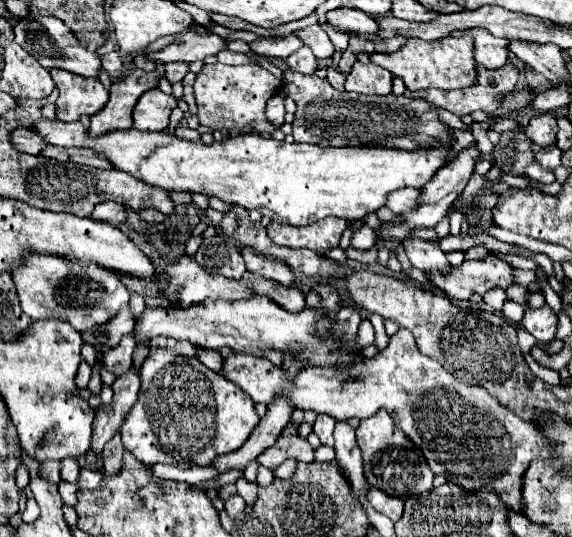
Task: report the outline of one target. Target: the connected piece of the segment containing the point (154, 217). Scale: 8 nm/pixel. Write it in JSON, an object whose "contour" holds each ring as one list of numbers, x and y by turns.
{"contour":[[146,209,146,211,140,211,138,215,140,215,140,219,142,219,142,221,146,221,146,223,150,223,150,225,162,223,162,221,166,219,166,215,164,215,164,213,160,213,160,211,154,211,154,209]]}

